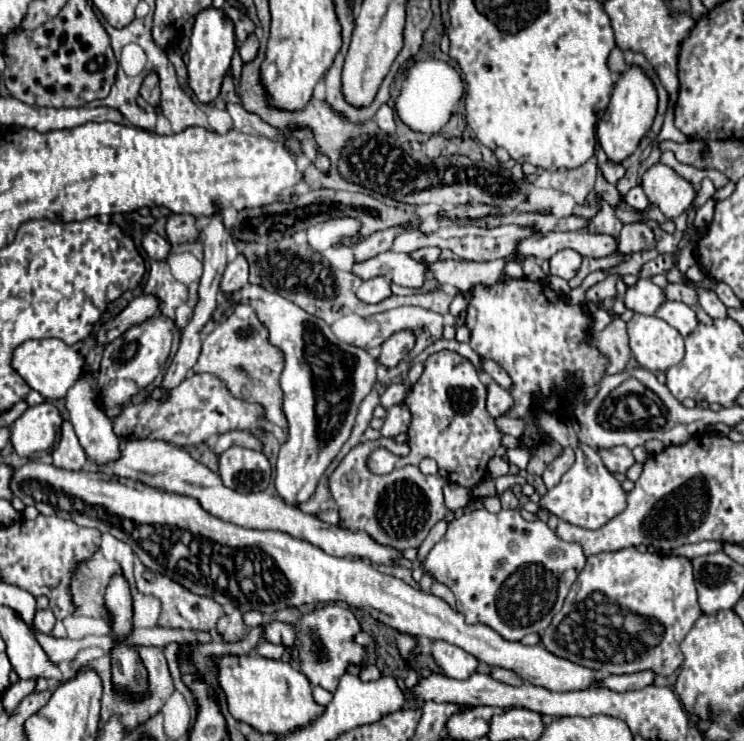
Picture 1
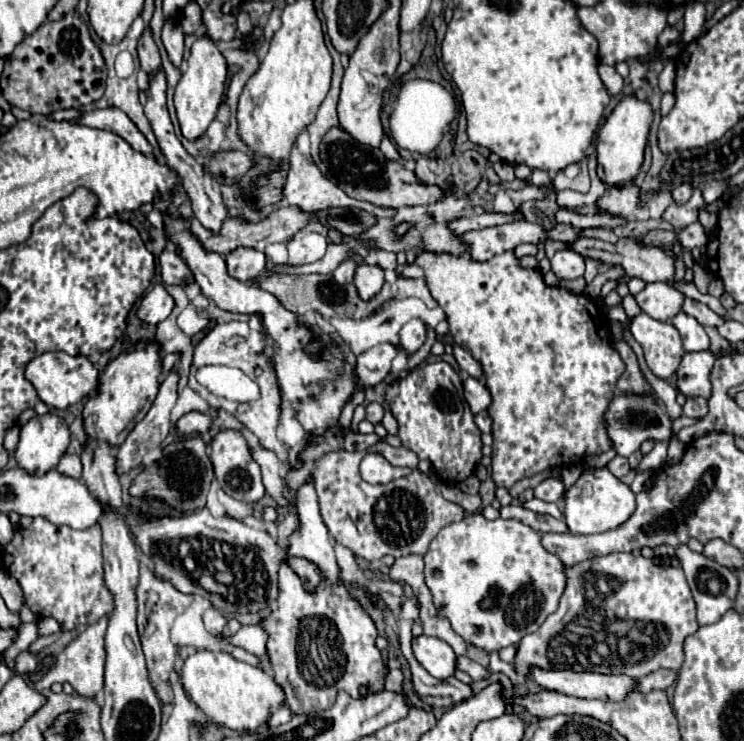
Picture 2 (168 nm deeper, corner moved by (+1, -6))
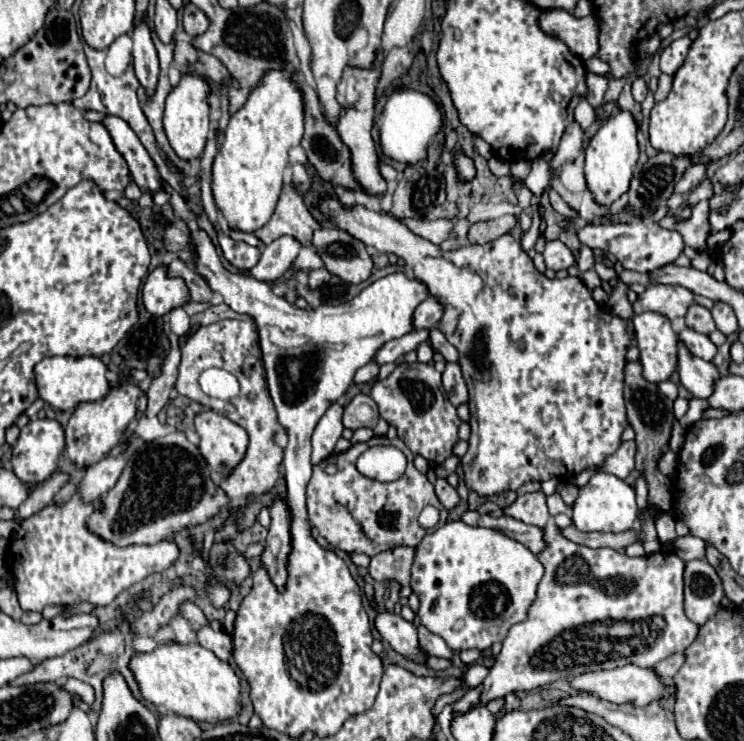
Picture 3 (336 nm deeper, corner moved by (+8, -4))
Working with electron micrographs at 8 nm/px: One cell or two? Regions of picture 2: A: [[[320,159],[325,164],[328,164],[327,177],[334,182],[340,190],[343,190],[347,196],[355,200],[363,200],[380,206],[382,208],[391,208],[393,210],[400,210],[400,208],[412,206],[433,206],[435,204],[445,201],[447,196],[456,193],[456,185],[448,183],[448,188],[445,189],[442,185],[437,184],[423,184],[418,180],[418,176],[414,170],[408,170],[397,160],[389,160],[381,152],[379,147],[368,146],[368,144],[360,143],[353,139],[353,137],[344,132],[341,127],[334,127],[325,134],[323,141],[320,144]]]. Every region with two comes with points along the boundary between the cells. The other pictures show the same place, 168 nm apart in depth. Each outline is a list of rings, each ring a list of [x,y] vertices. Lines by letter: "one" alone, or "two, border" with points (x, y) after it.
A: one

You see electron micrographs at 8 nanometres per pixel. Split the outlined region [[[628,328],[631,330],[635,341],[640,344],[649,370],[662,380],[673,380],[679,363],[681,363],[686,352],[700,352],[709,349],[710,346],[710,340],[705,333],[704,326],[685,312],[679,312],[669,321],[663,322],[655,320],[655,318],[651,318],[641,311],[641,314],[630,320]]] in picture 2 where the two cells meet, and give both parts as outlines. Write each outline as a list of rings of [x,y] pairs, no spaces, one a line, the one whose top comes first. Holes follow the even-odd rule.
[[[641,311],[636,318],[630,320],[631,334],[635,341],[640,344],[644,359],[649,370],[653,372],[657,378],[662,378],[662,380],[673,380],[674,375],[677,371],[679,363],[686,354],[685,347],[683,346],[683,341],[679,331],[673,327],[669,321],[659,321],[651,316],[647,316]]]
[[[679,312],[669,319],[670,324],[679,331],[686,352],[700,352],[709,349],[709,338],[704,326],[693,316]]]

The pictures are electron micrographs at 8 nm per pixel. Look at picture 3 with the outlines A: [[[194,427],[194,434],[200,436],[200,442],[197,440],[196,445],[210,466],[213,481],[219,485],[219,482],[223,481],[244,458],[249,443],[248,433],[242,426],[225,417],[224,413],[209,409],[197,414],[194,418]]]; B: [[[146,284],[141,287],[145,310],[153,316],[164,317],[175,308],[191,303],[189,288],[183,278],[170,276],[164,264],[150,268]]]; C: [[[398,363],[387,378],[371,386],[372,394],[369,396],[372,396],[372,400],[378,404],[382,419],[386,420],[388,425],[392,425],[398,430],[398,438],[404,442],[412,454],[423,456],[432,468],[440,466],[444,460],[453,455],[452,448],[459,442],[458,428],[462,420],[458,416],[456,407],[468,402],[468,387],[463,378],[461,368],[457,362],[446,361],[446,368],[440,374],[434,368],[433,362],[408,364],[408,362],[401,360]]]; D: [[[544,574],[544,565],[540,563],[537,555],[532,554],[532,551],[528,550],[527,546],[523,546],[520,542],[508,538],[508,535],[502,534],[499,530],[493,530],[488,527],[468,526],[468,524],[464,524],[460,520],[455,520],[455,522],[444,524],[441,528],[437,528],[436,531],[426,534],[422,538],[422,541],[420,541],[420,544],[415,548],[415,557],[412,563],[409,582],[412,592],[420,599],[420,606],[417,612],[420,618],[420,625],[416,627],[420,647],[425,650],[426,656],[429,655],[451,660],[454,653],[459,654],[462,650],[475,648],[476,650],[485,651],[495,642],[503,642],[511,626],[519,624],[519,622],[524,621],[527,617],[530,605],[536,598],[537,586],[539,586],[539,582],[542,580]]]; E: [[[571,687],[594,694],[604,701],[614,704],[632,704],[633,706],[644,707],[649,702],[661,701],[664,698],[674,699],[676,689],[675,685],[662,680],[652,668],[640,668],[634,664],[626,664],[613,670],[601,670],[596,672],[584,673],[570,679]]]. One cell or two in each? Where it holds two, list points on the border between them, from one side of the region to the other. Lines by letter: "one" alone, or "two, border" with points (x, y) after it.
A: one
B: one
C: two, border (441, 374), (440, 381), (443, 392), (455, 407)
D: two, border (420, 623), (438, 635), (455, 652)
E: one

